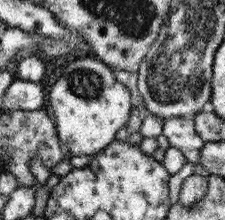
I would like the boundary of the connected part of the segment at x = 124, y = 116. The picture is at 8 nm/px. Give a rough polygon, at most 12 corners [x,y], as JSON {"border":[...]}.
{"border":[[79,57],[49,88],[70,156],[96,155],[133,116],[115,69]]}

